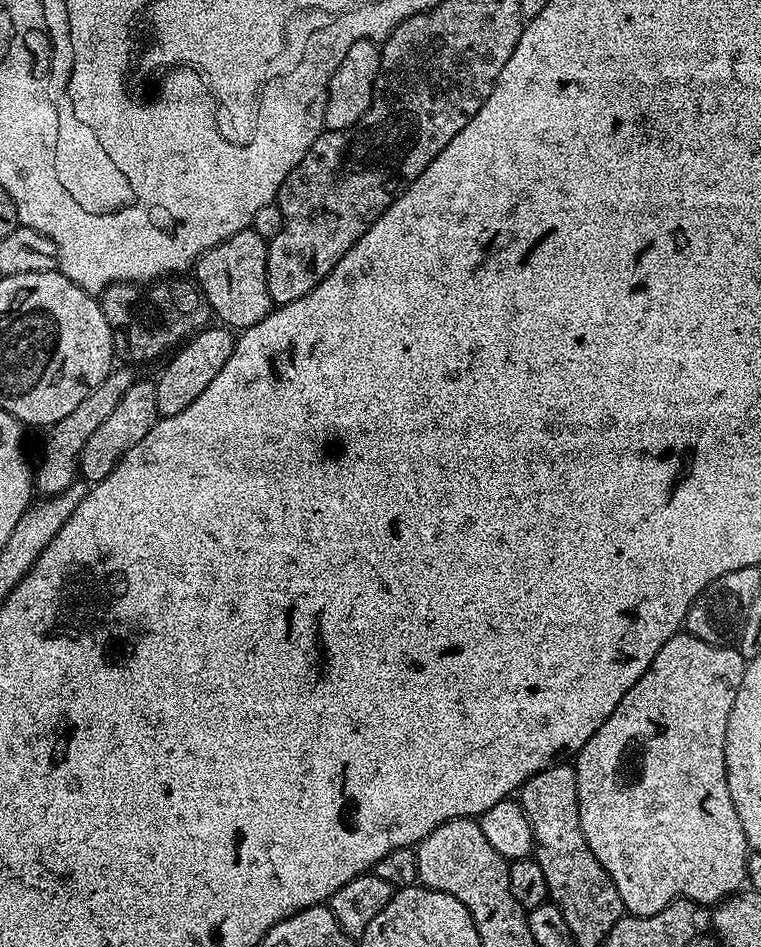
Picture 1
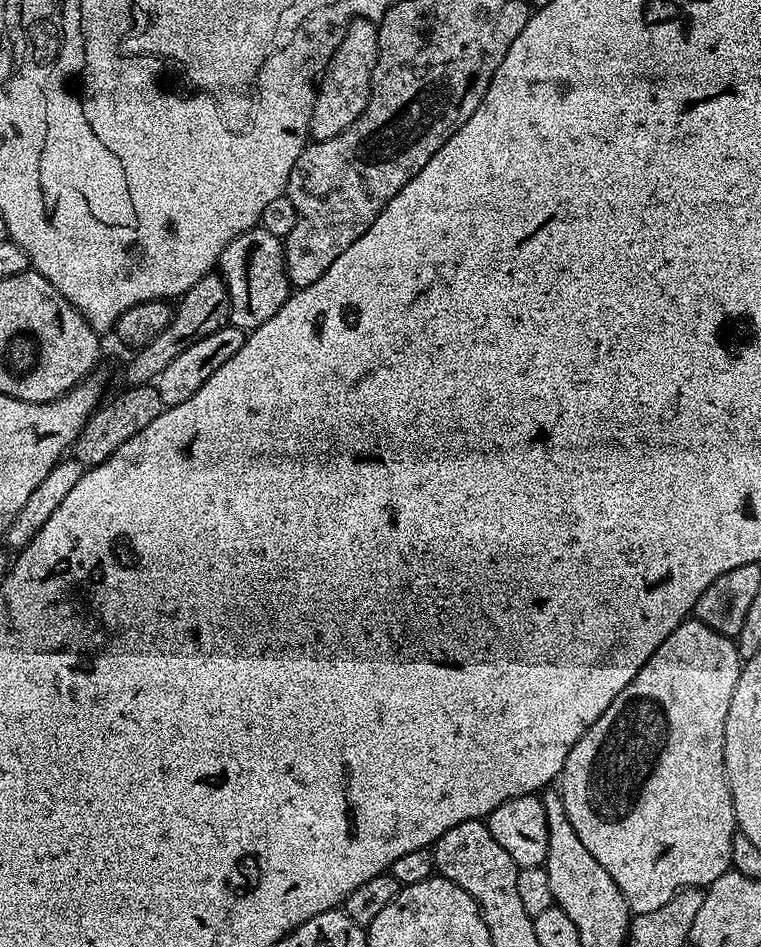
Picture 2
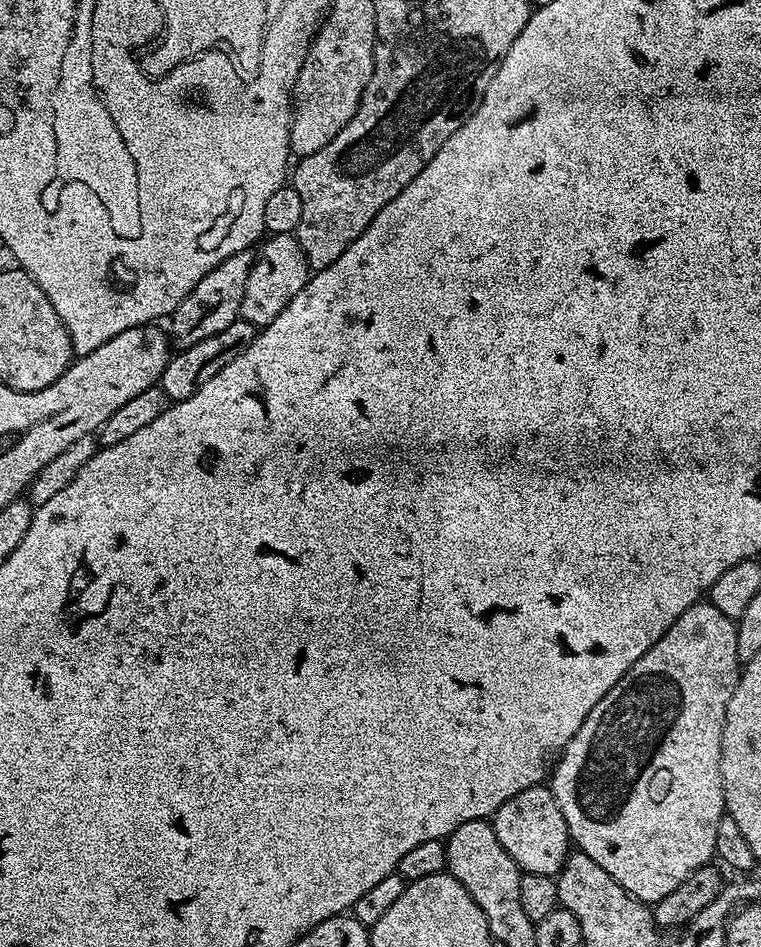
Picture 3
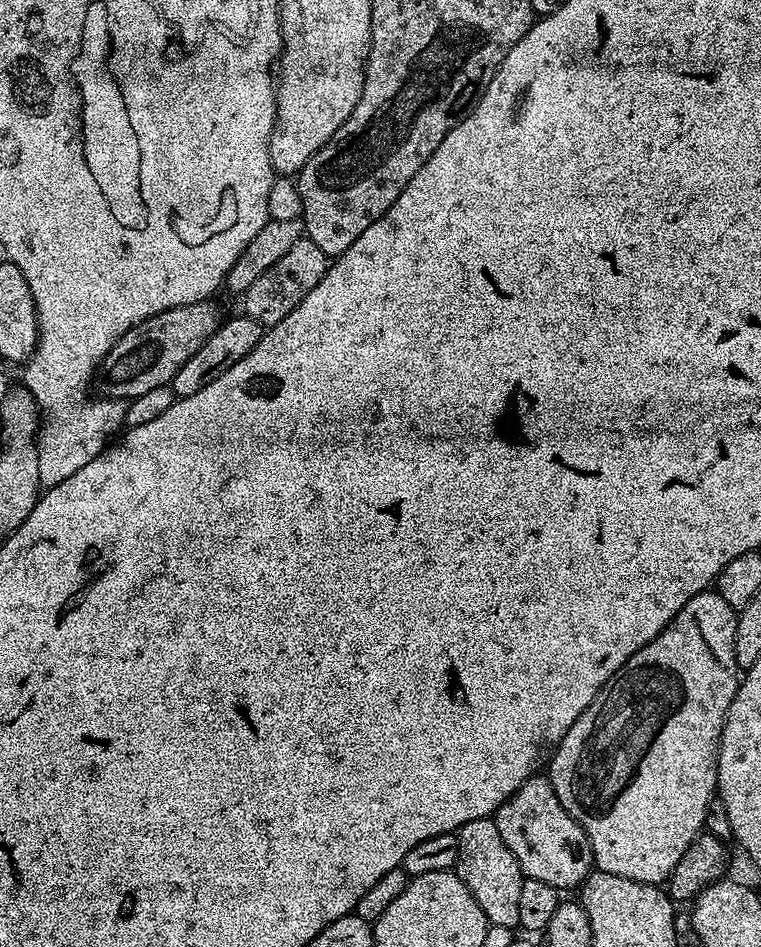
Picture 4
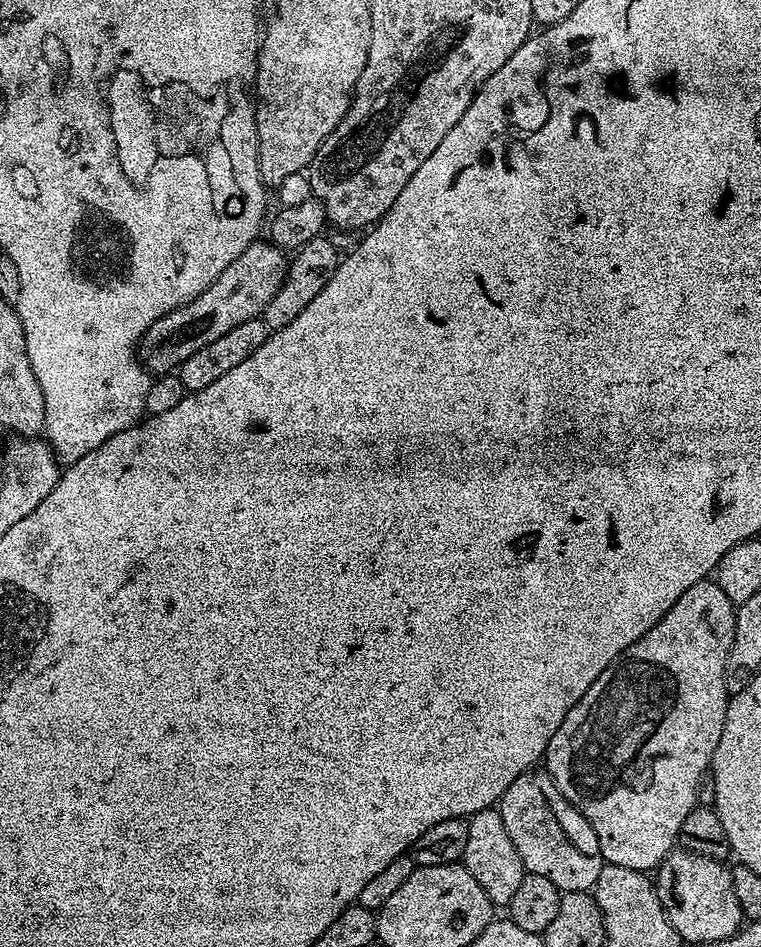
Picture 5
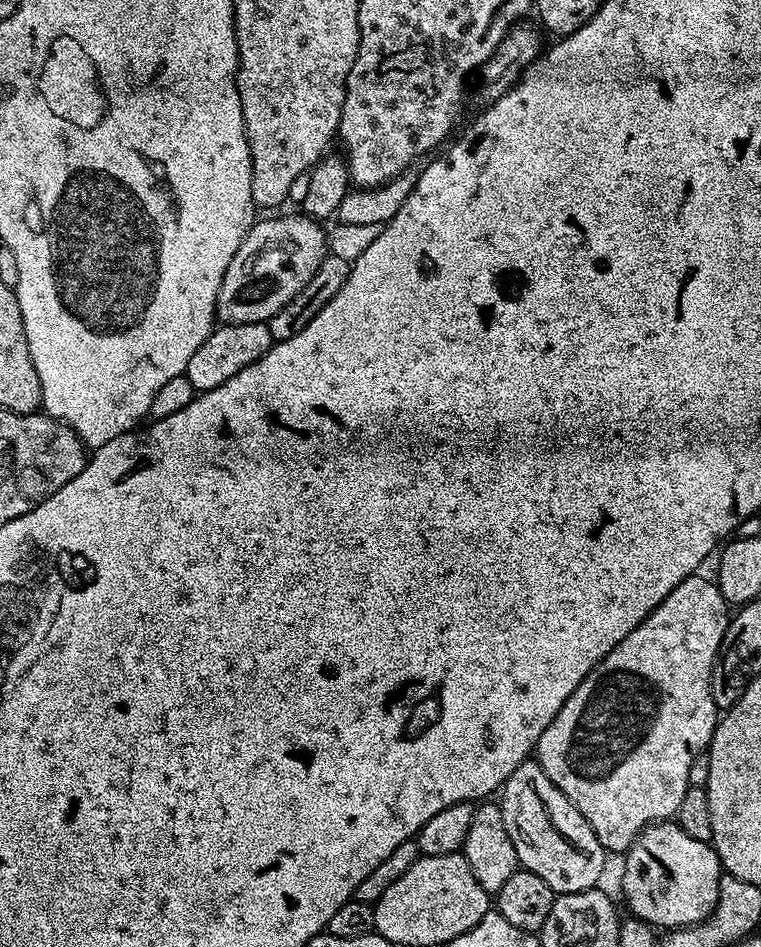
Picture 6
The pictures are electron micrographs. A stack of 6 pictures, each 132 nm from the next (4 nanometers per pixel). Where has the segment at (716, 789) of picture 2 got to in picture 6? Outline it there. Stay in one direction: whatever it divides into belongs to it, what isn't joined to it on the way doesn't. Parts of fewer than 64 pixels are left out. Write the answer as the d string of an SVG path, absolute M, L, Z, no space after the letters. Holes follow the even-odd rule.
M697 574L678 582L678 586L670 590L664 601L637 628L630 630L630 634L626 634L626 638L622 638L622 642L618 642L618 646L614 646L614 650L610 650L610 654L606 654L606 658L602 658L598 666L594 666L594 670L590 670L590 674L578 686L578 690L574 690L574 694L566 698L562 710L554 714L554 722L550 722L546 730L542 730L542 738L538 738L534 753L536 763L542 766L546 778L550 778L550 782L554 782L554 786L558 786L558 790L562 790L562 794L566 794L566 798L574 802L578 814L582 814L582 818L590 822L590 830L598 834L598 842L602 842L605 853L627 852L641 830L650 824L671 821L682 806L682 798L686 798L686 790L689 787L690 766L694 758L707 749L716 729L718 709L712 693L712 671L718 658L718 650L722 646L722 638L728 629L729 619L730 605L721 594L720 586L715 579L708 577L707 580L704 574Z

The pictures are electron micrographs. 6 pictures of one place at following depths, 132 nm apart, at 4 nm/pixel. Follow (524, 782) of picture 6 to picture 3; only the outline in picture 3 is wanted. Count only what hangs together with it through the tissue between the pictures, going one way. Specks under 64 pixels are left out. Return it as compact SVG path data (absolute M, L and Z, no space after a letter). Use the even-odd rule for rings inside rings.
M537 786L522 790L522 794L514 794L491 817L490 823L494 834L498 834L498 842L514 858L521 873L546 874L553 878L560 875L570 855L570 837L566 818L562 818L562 810L554 798L551 787Z

